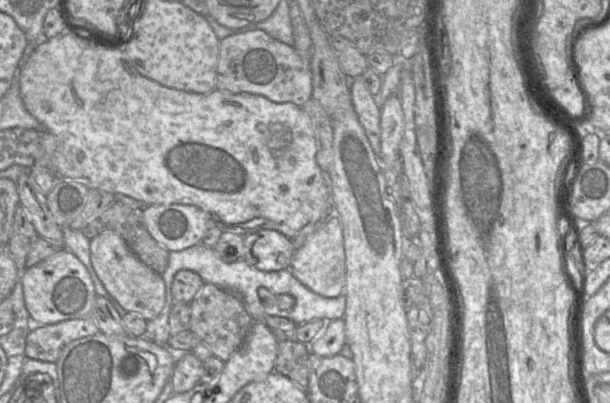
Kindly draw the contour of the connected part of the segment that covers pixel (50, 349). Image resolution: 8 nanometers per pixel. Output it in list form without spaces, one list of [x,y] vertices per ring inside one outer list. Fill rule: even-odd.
[[[91,318],[64,320],[31,330],[26,338],[25,356],[44,362],[56,362],[65,345],[100,332]]]

